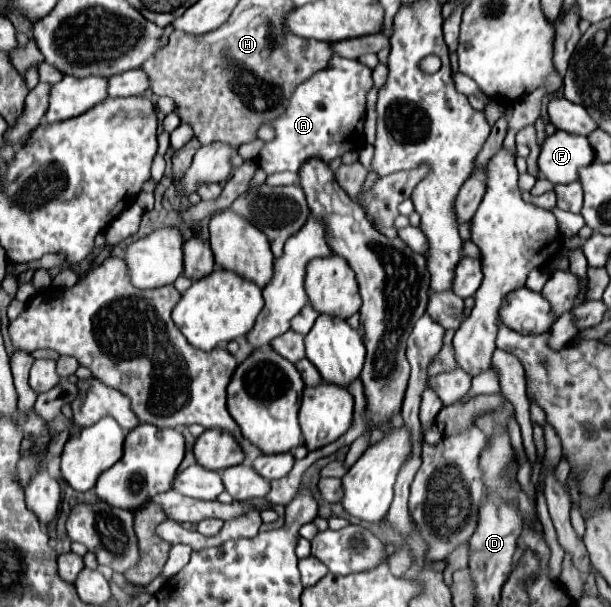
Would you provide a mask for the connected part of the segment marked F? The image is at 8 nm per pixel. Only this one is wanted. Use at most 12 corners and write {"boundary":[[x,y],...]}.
{"boundary":[[555,131],[539,169],[551,183],[573,183],[593,161],[583,135]]}

